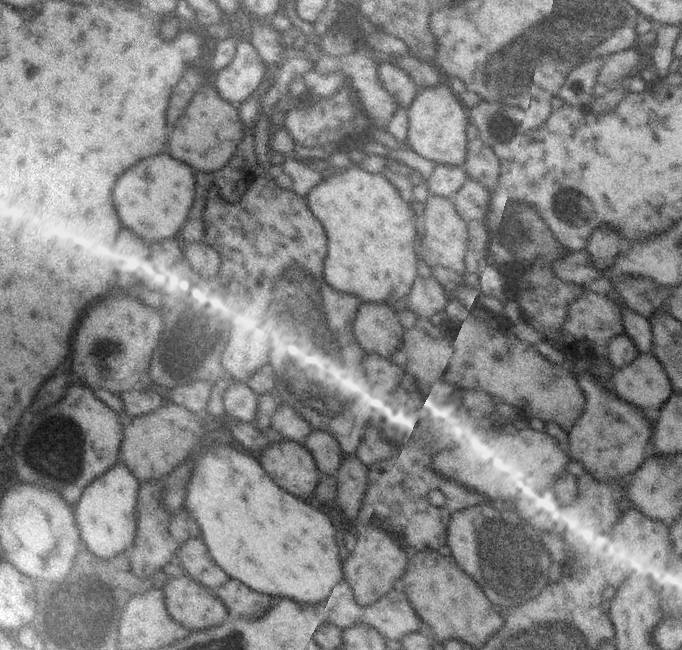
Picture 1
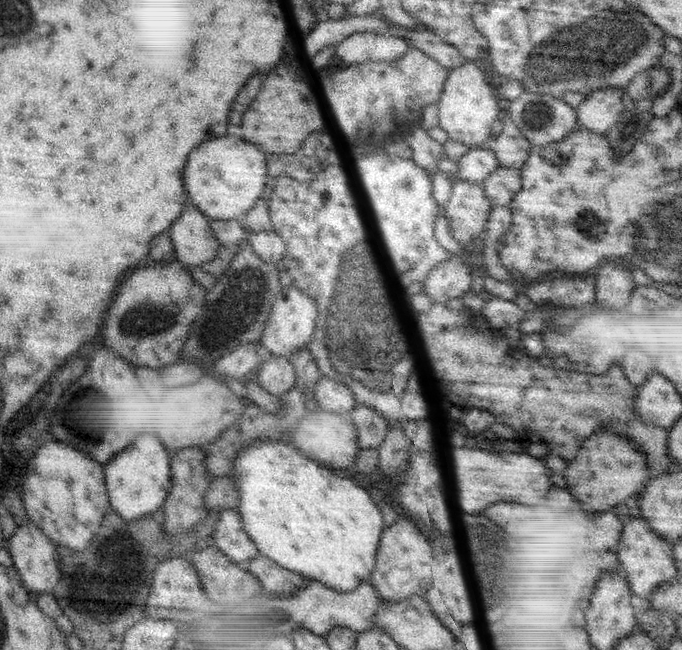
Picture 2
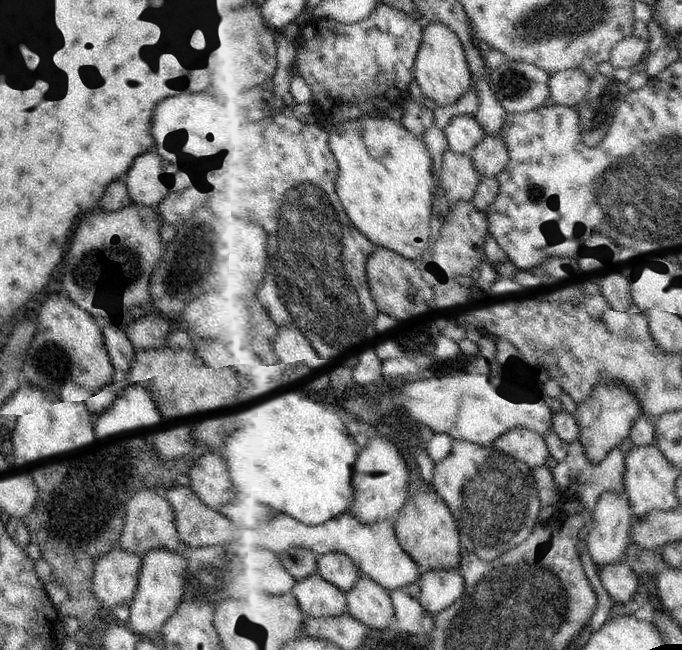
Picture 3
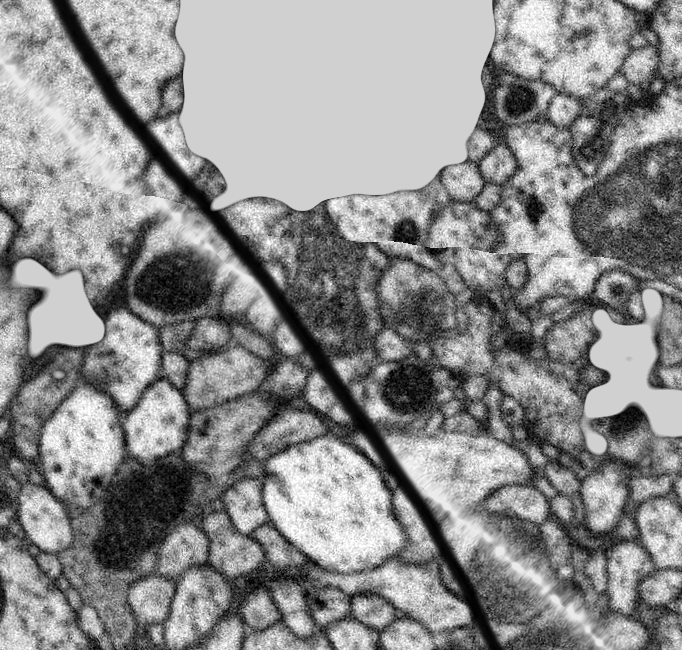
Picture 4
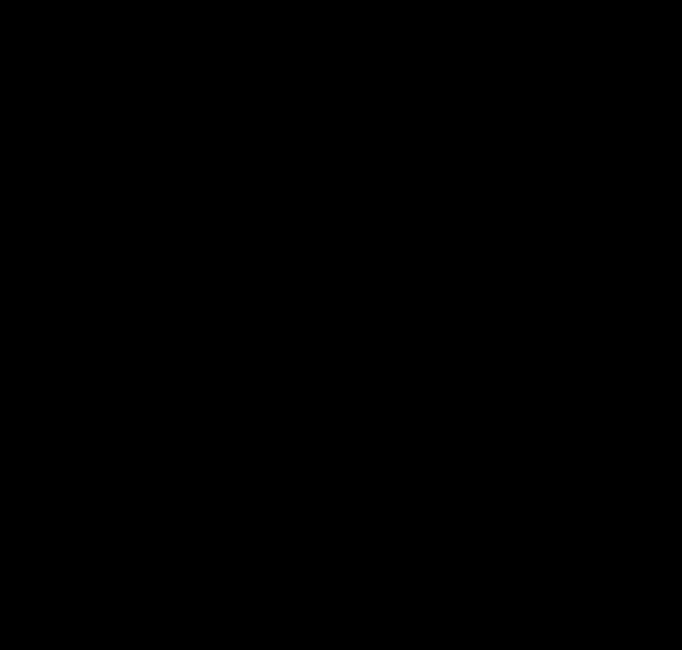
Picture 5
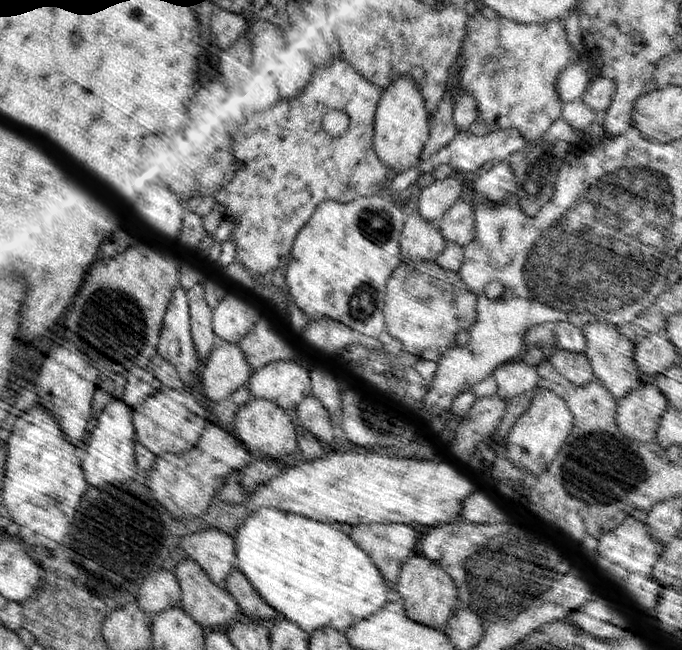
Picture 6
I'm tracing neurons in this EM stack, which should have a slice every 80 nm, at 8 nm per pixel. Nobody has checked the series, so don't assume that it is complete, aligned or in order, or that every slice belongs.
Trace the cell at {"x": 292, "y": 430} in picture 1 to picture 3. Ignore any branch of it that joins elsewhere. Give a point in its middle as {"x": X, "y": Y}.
{"x": 295, "y": 350}

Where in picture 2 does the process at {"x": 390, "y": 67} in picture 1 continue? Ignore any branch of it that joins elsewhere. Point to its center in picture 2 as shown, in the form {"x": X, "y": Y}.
{"x": 373, "y": 103}

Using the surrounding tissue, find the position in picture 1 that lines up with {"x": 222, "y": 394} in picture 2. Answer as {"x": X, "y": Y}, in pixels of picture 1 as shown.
{"x": 191, "y": 417}

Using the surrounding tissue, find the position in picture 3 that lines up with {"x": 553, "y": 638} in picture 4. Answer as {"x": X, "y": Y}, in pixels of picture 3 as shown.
{"x": 529, "y": 573}

